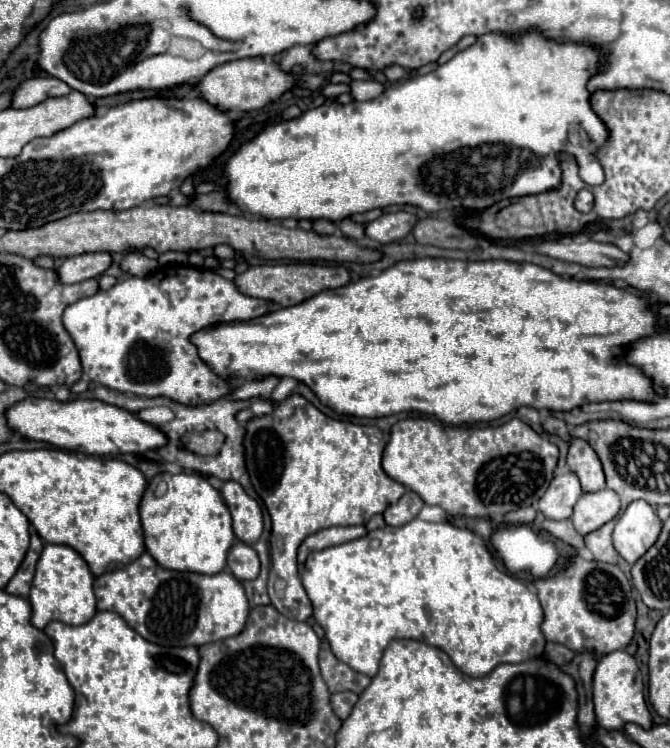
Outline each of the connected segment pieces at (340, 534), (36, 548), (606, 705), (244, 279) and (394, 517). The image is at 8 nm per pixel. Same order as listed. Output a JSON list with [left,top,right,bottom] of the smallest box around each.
[[297,526,367,564],[5,528,45,598],[593,650,651,730],[235,264,351,308],[383,490,425,526]]

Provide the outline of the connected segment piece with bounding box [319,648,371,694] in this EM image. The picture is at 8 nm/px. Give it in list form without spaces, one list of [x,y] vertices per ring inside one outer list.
[[[321,648],[319,666],[321,666],[321,676],[331,694],[345,692],[345,690],[361,694],[371,682],[369,676],[359,674],[359,672],[351,670],[347,664],[343,664],[341,660],[337,660],[329,648]]]

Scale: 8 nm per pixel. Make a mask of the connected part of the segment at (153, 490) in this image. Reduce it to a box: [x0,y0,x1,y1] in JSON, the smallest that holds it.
[139,473,233,572]

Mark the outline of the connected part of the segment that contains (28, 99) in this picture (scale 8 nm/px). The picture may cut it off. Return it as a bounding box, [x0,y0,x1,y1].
[13,76,71,108]

